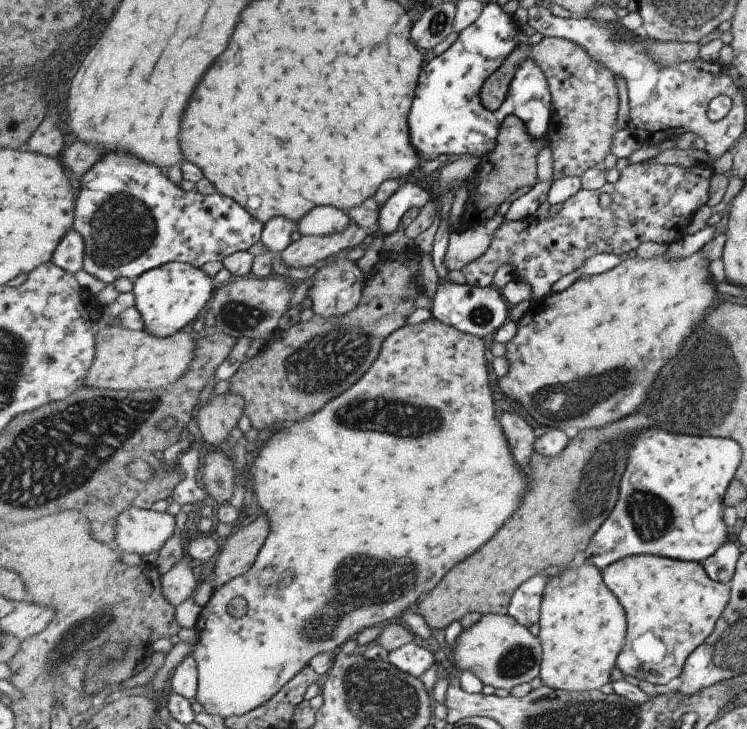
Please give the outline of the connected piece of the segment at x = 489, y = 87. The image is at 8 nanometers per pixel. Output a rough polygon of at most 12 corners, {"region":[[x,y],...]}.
{"region":[[566,39],[522,44],[484,85],[505,103],[523,60],[552,90],[554,179],[581,177],[612,154],[615,73]]}

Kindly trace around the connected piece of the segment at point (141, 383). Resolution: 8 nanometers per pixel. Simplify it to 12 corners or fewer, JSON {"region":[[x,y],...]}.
{"region":[[101,326],[88,387],[169,388],[201,334]]}

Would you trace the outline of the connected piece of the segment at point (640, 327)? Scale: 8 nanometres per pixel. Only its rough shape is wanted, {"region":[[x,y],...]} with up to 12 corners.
{"region":[[699,250],[534,300],[499,391],[540,430],[641,409],[717,304]]}

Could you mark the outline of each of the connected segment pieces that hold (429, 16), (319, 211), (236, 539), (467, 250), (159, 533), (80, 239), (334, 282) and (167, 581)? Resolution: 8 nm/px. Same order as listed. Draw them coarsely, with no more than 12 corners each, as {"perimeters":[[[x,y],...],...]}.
{"perimeters":[[[439,2],[413,26],[413,42],[431,51],[454,32],[457,6]],[[321,206],[297,225],[301,236],[345,233],[351,222],[342,209]],[[267,515],[226,540],[211,569],[214,588],[245,575],[271,535]],[[495,215],[486,224],[453,232],[445,266],[461,271],[481,259],[495,232],[509,220]],[[129,508],[115,521],[130,554],[159,552],[175,536],[168,513]],[[73,228],[52,261],[74,274],[84,270],[86,243]],[[344,255],[312,276],[307,305],[341,317],[361,303],[366,273]],[[185,557],[162,576],[164,596],[175,608],[201,583]]]}

